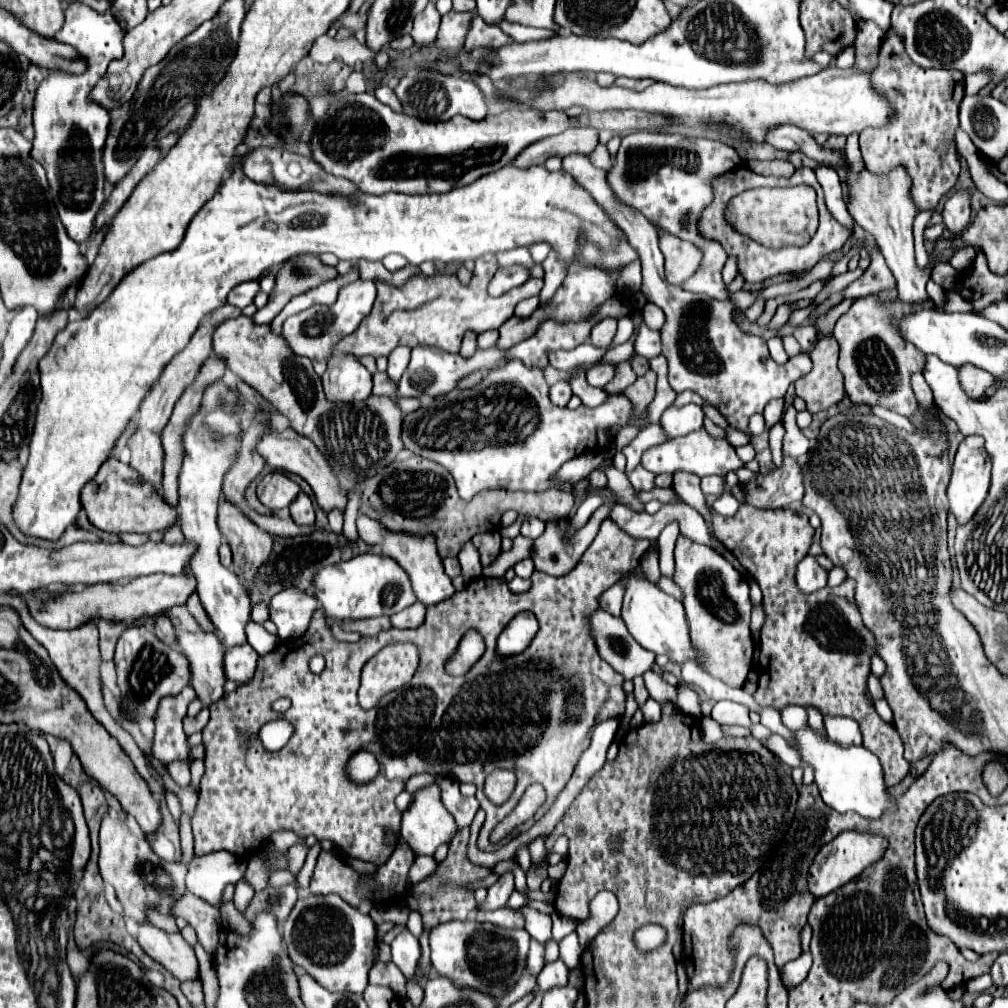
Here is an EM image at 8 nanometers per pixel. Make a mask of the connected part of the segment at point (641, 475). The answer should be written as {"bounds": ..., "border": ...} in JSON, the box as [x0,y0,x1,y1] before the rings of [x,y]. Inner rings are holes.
{"bounds":[626,464,654,490],"border":[[[640,464],[634,468],[634,470],[626,470],[626,476],[630,480],[630,484],[636,488],[636,490],[652,490],[654,488],[654,474],[648,472],[646,468],[642,468]]]}

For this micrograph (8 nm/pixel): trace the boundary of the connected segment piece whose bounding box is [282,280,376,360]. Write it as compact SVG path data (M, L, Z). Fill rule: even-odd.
M358 280L352 282L348 286L344 286L338 294L338 300L332 306L312 306L304 312L298 312L296 316L286 318L284 326L282 326L282 336L288 344L288 348L292 350L292 354L296 356L306 356L310 360L328 360L332 356L332 350L336 348L336 344L352 334L362 318L366 318L372 310L376 298L376 284L368 282L368 280Z

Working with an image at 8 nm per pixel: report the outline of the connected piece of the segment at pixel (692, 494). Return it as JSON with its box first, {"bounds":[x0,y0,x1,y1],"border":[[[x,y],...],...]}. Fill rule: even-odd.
{"bounds":[674,472,712,530],"border":[[[674,472],[674,490],[688,506],[692,506],[694,510],[698,510],[704,516],[704,520],[708,522],[708,528],[712,530],[712,526],[710,526],[712,512],[700,490],[700,478],[694,474],[688,474],[688,472]]]}

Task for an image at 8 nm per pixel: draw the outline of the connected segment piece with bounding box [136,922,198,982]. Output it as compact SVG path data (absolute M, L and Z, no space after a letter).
M138 922L138 944L142 950L172 972L180 982L198 978L198 962L192 946L182 938L180 932L164 932L150 922Z

